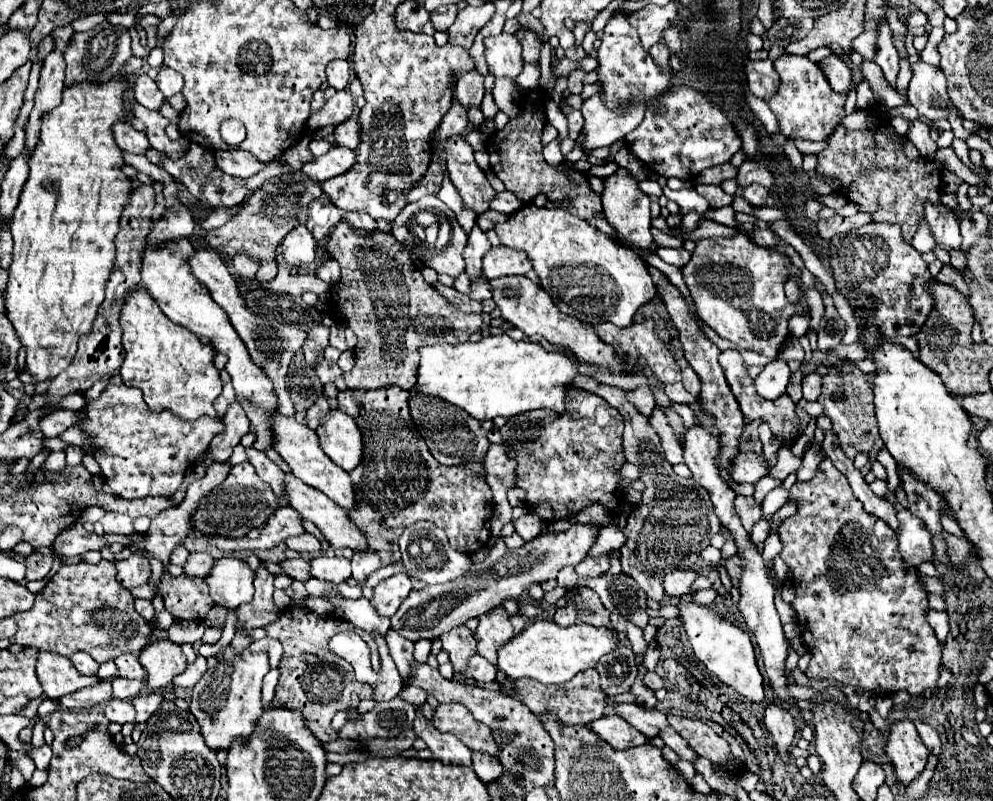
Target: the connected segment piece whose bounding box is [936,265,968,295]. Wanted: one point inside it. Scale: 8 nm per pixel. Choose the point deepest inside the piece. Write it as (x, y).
(948, 274)

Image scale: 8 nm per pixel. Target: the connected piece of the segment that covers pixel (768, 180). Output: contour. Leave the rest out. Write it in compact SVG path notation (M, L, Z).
M744 161L740 167L738 167L738 175L736 175L736 181L738 181L738 187L748 187L752 183L758 183L766 189L770 189L774 185L774 177L772 173L760 165L760 163L754 163L754 161Z

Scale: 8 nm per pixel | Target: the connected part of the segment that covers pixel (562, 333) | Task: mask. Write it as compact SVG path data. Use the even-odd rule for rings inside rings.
M526 275L490 279L490 287L494 289L492 299L498 305L498 309L502 311L502 317L506 321L510 321L512 325L516 325L520 331L524 331L528 337L540 335L554 345L568 347L580 361L588 361L588 363L596 363L600 367L608 367L612 373L628 371L626 367L622 367L622 361L614 355L614 349L610 345L602 343L590 325L586 325L586 323L582 323L570 315L560 313L558 307L552 303L550 295L540 285L530 281Z

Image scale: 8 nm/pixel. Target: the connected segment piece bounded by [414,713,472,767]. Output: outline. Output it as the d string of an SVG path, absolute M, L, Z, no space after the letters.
M416 713L414 719L414 731L420 739L424 739L424 743L428 745L428 749L434 753L434 757L446 765L462 765L462 767L472 767L472 751L468 747L464 747L462 741L456 739L456 735L446 735L440 733L438 729L434 729L434 725L430 721L426 721L420 713Z

